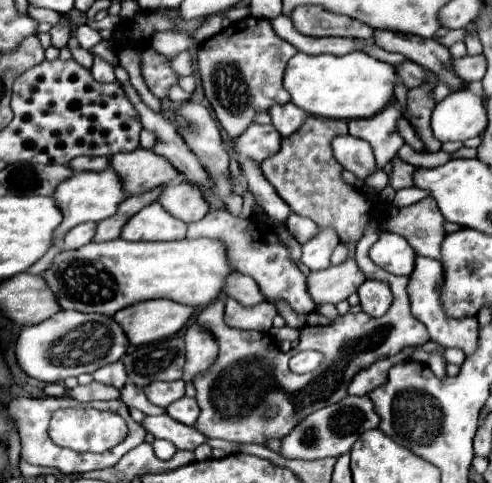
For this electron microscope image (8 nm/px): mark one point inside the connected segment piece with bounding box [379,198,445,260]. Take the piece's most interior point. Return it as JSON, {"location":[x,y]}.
{"location":[421,224]}

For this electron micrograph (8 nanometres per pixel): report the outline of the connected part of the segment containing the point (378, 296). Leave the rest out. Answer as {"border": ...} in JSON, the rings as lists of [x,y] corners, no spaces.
{"border":[[[365,280],[359,288],[359,298],[363,312],[371,316],[383,316],[393,302],[393,292],[387,282]]]}

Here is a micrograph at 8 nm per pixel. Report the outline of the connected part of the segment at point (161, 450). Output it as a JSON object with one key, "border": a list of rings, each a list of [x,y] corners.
{"border":[[[155,440],[153,442],[153,450],[155,450],[155,456],[159,460],[169,460],[177,452],[175,446],[171,446],[171,442],[165,442],[165,440]]]}

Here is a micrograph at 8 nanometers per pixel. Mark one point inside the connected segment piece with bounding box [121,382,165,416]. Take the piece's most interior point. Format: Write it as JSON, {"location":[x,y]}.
{"location":[133,396]}

